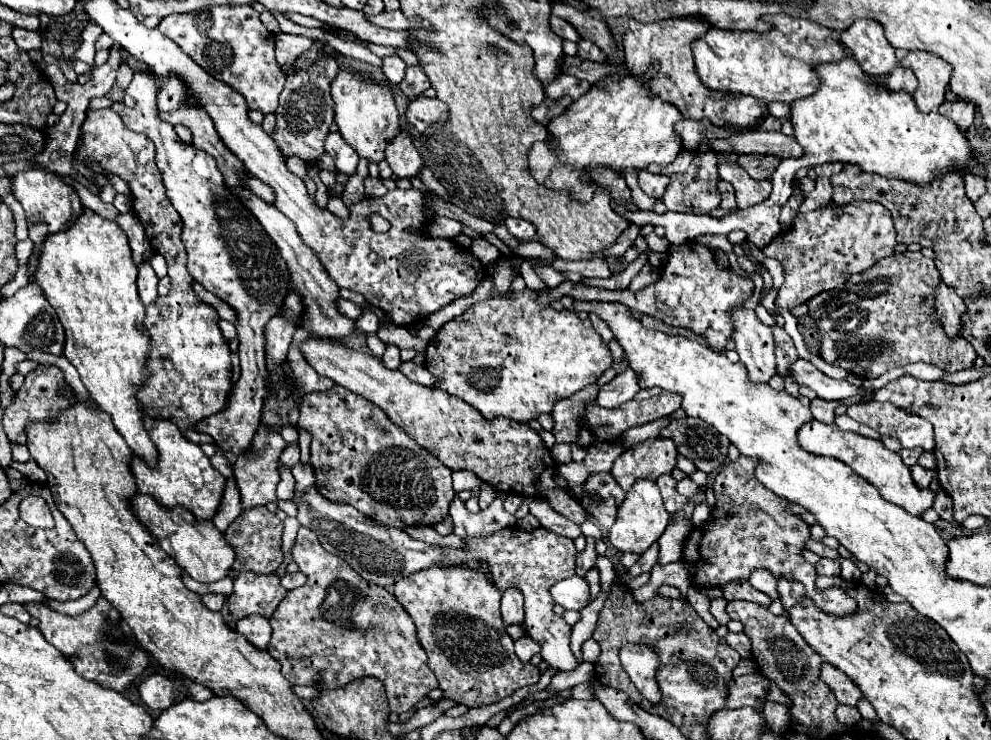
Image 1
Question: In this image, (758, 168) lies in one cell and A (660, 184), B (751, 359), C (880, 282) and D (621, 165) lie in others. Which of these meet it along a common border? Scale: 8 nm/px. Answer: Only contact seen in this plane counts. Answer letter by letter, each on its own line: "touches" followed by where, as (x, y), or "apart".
A: apart
B: apart
C: apart
D: apart

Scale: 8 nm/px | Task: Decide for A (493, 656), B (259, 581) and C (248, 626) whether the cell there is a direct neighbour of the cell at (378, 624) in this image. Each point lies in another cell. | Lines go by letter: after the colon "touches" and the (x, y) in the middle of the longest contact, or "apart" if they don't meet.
A: touches (417, 635)
B: touches (278, 605)
C: touches (271, 634)

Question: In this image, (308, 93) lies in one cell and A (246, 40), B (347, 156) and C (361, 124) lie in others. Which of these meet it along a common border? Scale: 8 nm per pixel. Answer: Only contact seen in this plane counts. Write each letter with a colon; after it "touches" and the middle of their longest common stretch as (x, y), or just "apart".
A: touches (280, 93)
B: touches (323, 143)
C: touches (331, 96)

